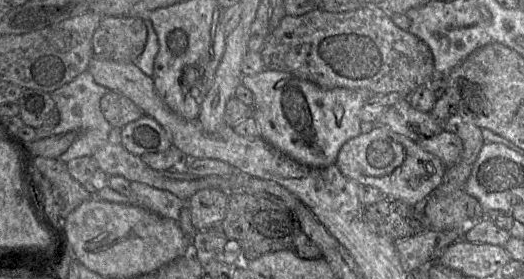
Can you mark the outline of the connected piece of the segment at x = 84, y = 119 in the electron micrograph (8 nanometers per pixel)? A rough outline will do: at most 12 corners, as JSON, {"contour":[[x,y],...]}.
{"contour":[[88,71],[50,93],[60,113],[35,141],[74,131],[58,159],[93,156],[112,129],[100,110],[108,91]]}

